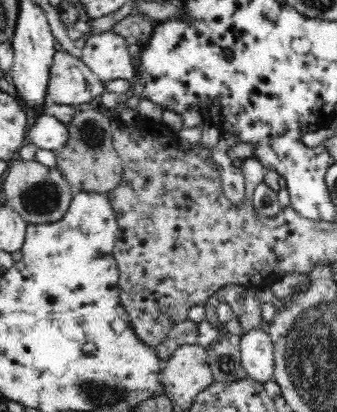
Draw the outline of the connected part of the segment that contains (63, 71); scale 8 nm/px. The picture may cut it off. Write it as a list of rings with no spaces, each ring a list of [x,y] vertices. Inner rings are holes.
[[[56,51],[50,69],[47,94],[58,105],[86,104],[99,99],[104,83],[80,57]]]

